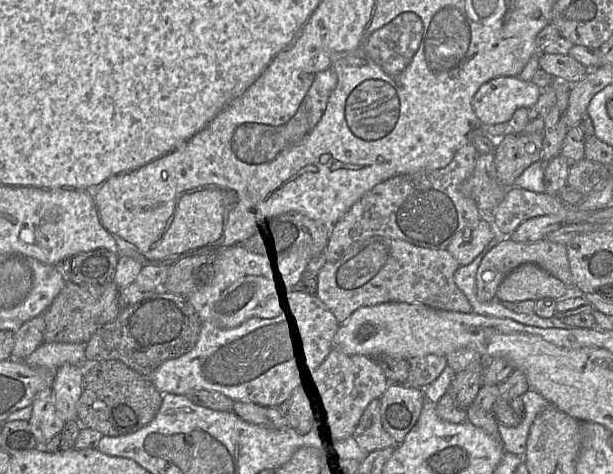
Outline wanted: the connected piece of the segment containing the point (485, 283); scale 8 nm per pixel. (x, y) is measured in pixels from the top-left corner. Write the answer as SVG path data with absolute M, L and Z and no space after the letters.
M505 239L491 248L483 257L476 275L477 296L482 302L489 302L496 297L499 285L504 278L515 268L522 264L535 264L543 270L562 281L567 287L574 286L572 273L570 271L566 245L551 242L546 239L521 243L512 239Z

